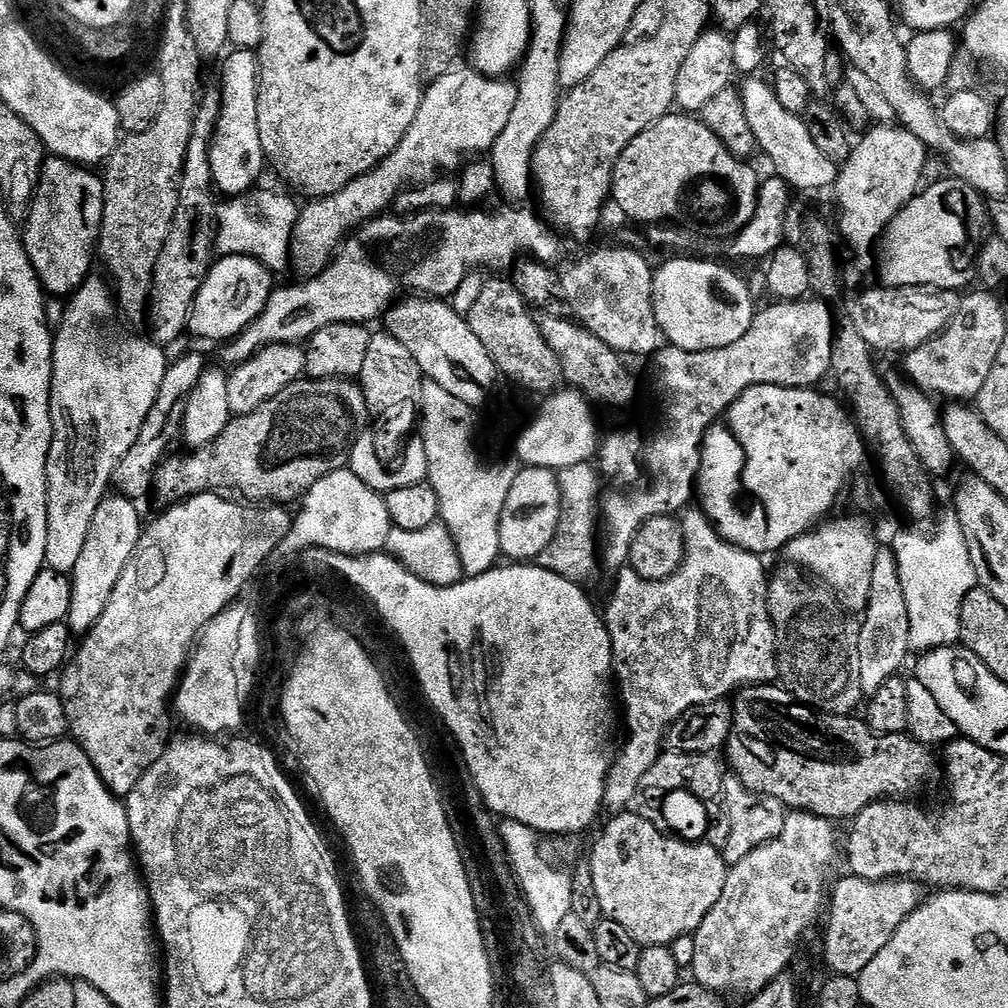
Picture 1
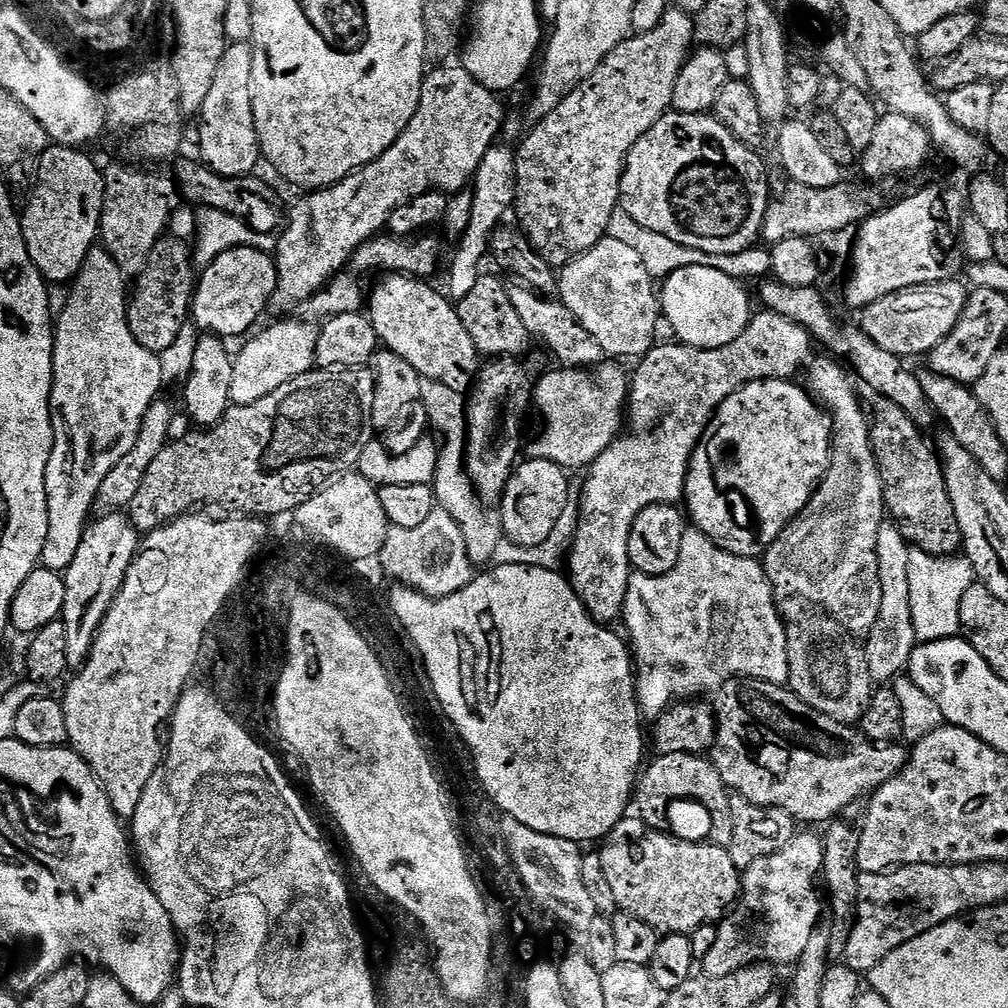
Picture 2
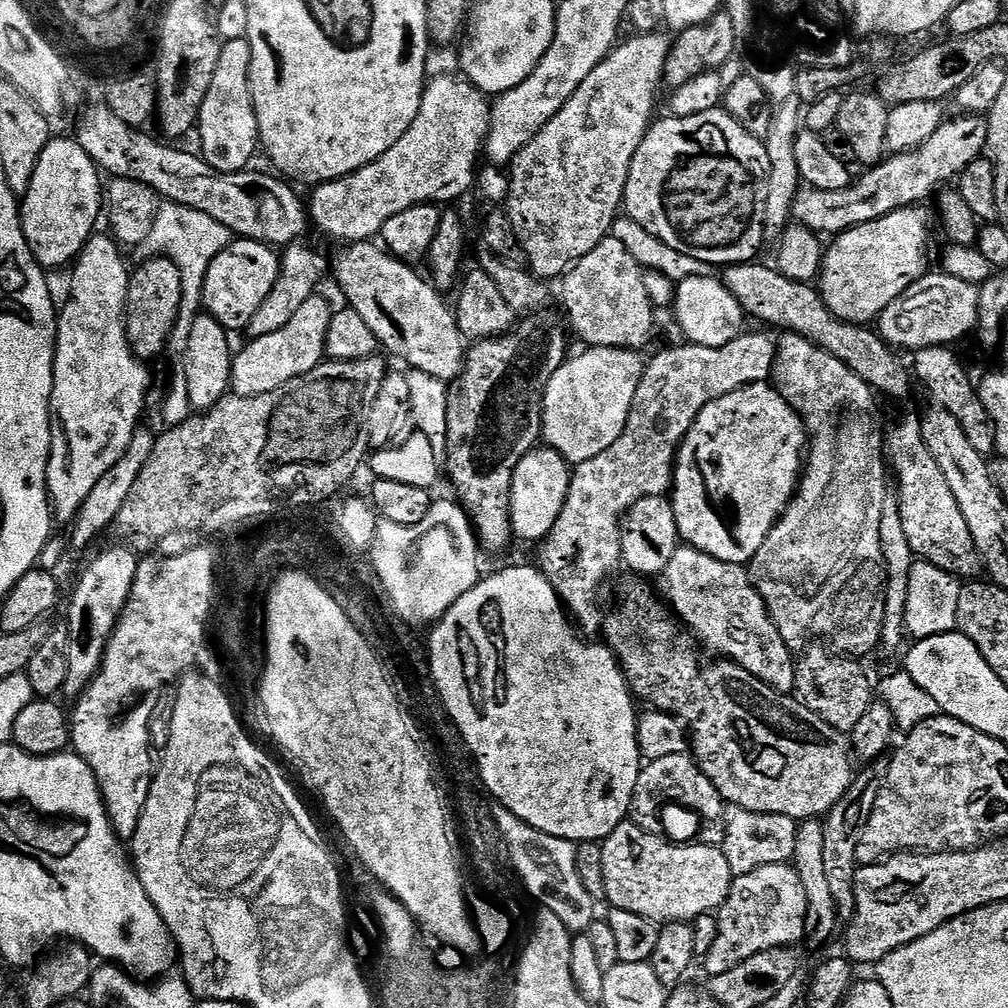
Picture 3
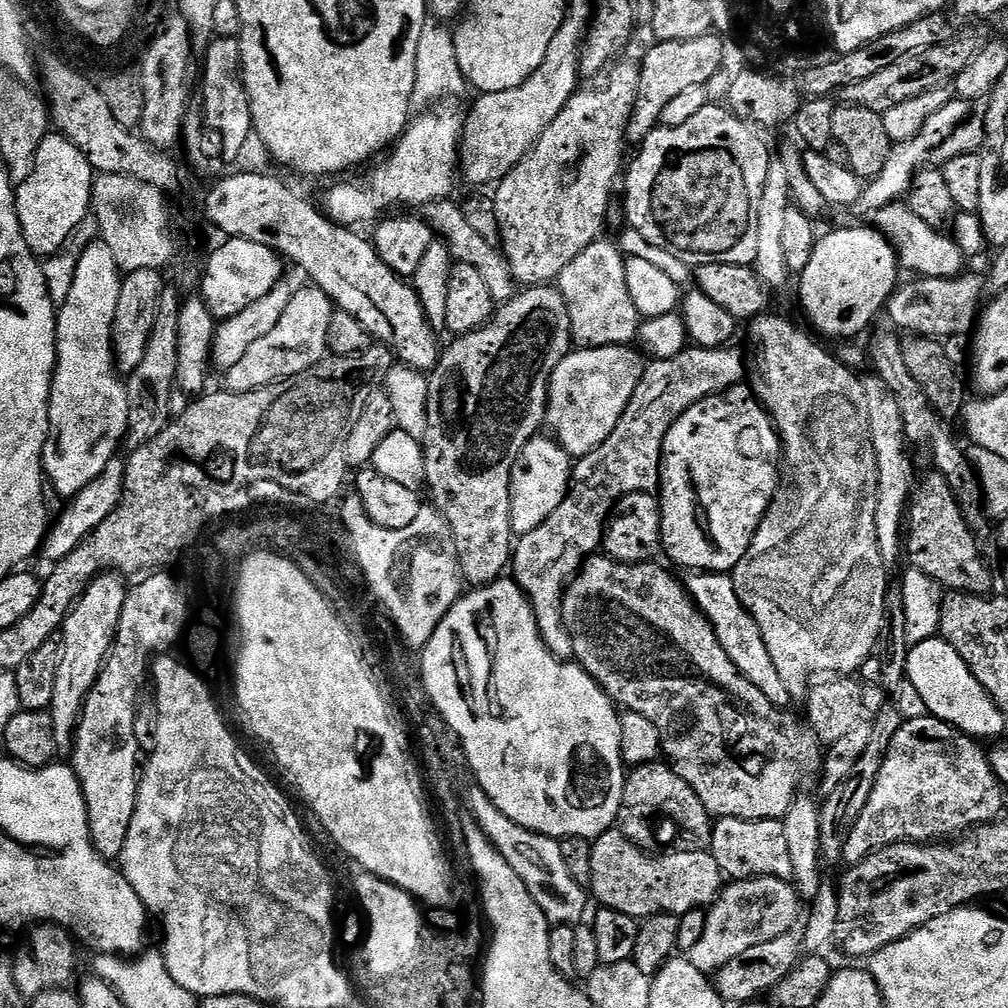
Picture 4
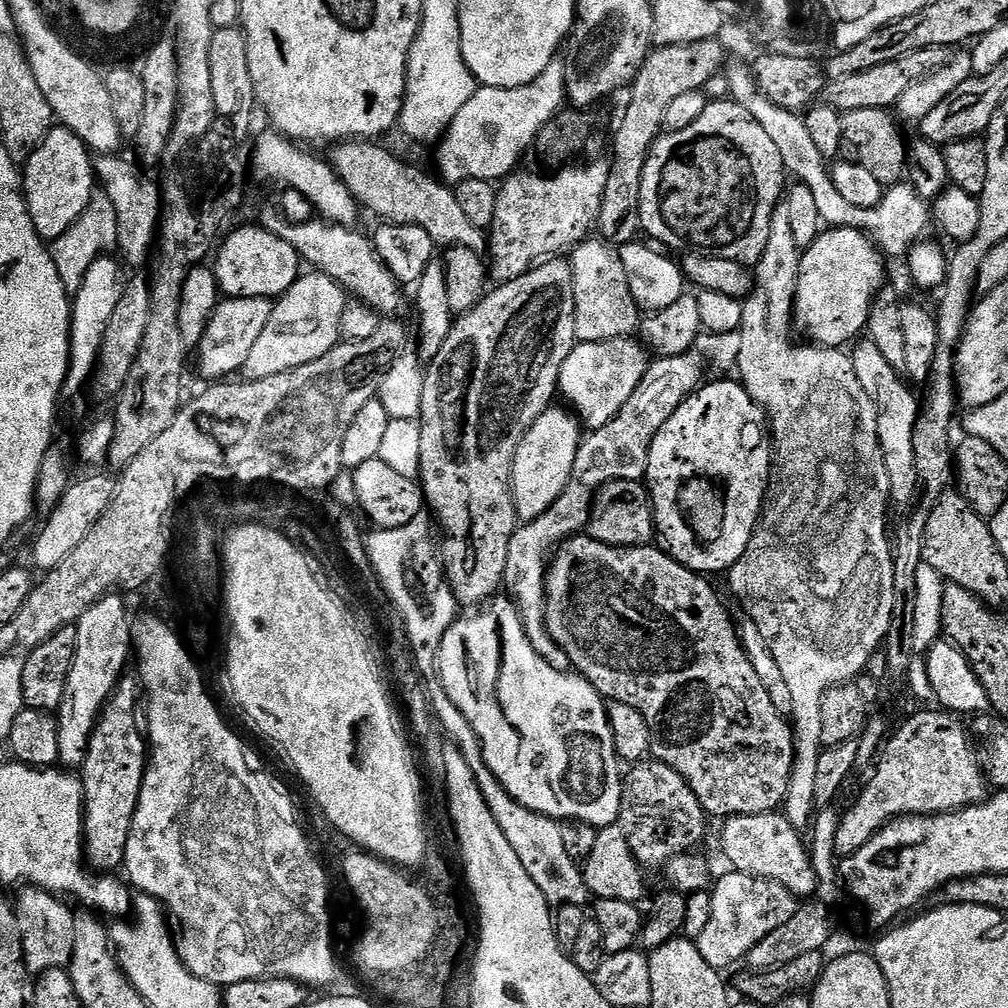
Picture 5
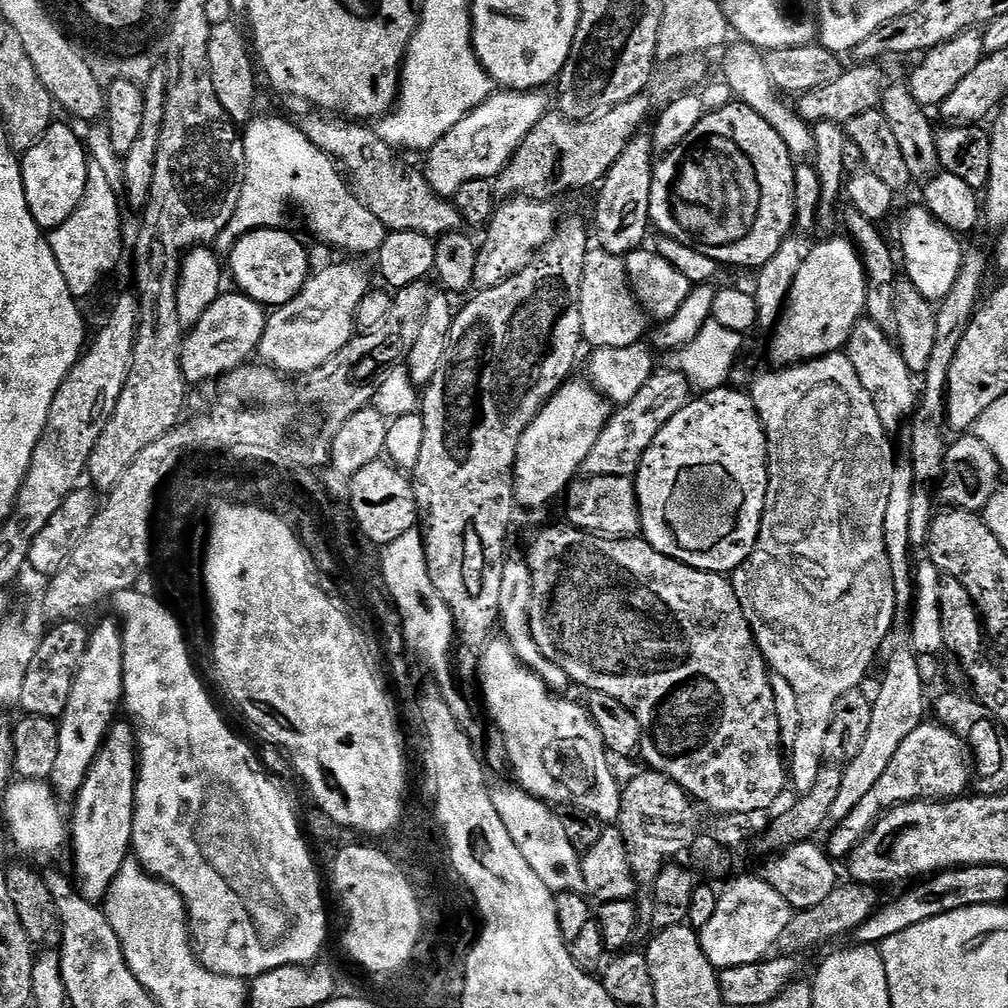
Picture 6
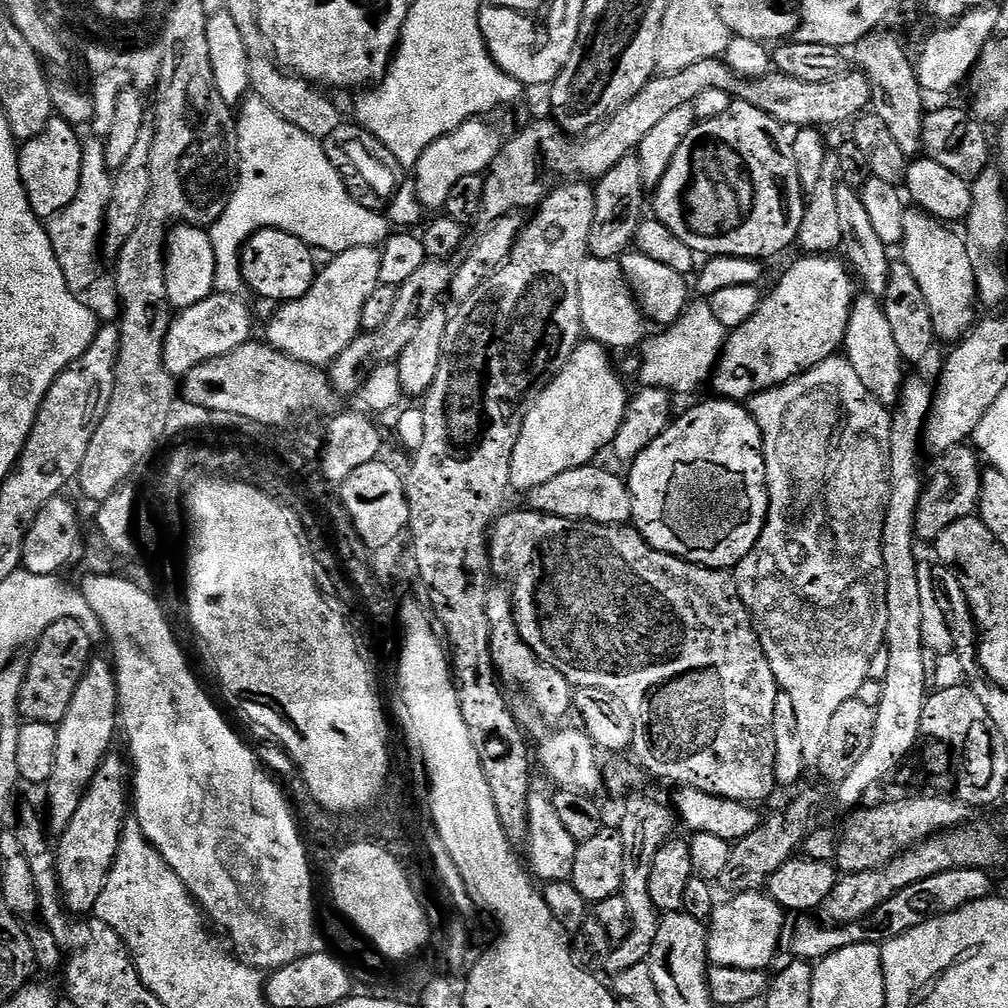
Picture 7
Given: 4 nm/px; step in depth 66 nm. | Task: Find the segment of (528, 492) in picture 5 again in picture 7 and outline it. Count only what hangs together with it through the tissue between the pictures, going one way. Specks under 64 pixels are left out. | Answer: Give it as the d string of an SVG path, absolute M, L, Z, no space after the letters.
M585 339L564 369L535 393L536 401L523 413L520 437L510 462L511 487L515 491L517 488L520 494L527 494L542 482L566 474L566 470L593 463L595 456L613 443L627 412L630 392L624 389L608 356L609 349L604 345Z

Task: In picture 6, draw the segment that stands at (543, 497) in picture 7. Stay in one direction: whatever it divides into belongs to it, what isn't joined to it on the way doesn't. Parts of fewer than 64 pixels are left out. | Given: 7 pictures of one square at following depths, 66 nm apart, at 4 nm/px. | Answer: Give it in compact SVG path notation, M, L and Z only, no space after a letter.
M591 476L577 478L567 489L567 523L595 536L609 536L611 540L631 540L641 535L640 506L636 482L631 476Z

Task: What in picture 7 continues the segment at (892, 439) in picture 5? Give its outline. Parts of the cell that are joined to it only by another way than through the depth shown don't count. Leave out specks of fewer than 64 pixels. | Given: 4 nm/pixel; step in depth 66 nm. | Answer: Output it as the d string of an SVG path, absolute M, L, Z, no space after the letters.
M862 292L853 300L842 350L844 358L857 371L858 378L864 383L866 390L874 394L882 405L892 406L899 401L904 381L904 361L879 297Z

